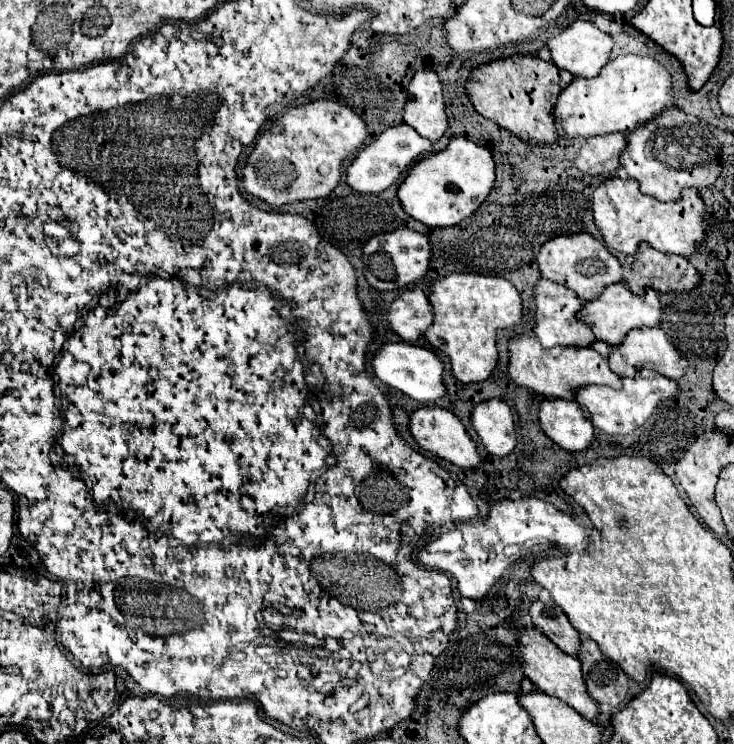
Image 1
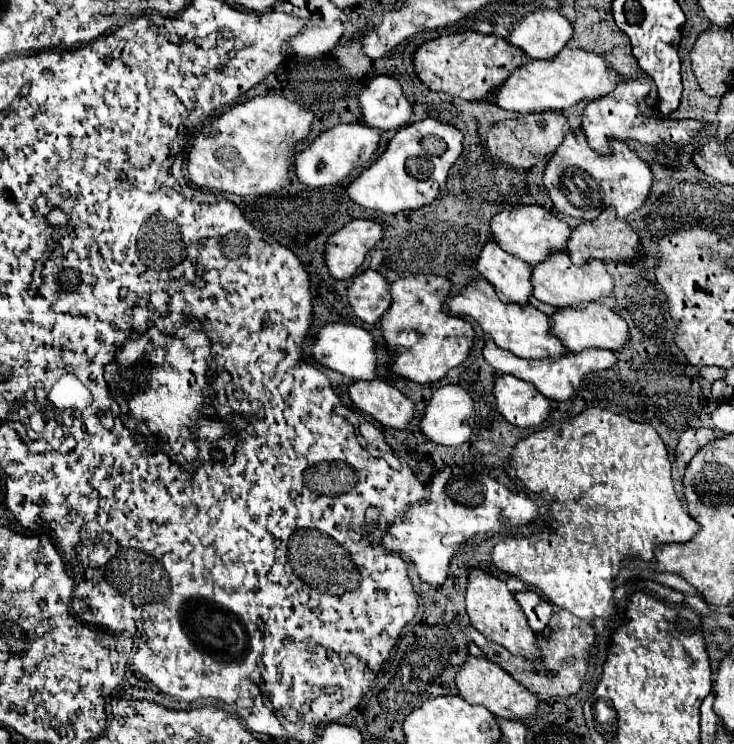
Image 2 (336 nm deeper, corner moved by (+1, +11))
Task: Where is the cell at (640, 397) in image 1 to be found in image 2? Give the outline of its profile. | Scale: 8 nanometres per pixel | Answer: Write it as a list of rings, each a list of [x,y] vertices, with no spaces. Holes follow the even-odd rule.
[[[484,337],[484,349],[482,349],[484,361],[494,367],[496,373],[510,373],[526,383],[532,383],[544,397],[554,401],[566,401],[574,395],[574,391],[580,387],[582,377],[594,371],[608,369],[616,363],[616,357],[612,351],[606,349],[586,349],[586,353],[566,353],[562,357],[548,357],[548,359],[522,359],[514,353],[500,349],[494,341]]]

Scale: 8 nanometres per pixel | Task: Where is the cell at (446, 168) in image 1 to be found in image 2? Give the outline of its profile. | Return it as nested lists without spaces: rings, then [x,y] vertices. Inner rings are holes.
[[[426,117],[422,121],[398,129],[396,135],[388,141],[386,151],[346,187],[346,193],[356,205],[372,211],[400,213],[406,209],[418,209],[422,205],[432,203],[438,197],[440,185],[446,181],[448,169],[456,163],[460,153],[462,153],[462,133],[448,123],[440,123],[432,117]],[[430,135],[444,141],[446,145],[444,153],[428,155],[422,149],[420,141]]]

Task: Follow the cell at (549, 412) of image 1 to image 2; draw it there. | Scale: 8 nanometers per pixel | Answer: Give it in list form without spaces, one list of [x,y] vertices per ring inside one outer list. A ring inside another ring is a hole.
[[[496,375],[492,393],[498,413],[516,427],[538,427],[550,413],[550,399],[516,377]]]

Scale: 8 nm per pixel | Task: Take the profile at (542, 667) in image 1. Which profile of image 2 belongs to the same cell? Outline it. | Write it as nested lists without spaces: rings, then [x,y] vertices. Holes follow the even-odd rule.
[[[470,571],[466,585],[466,613],[470,617],[470,625],[478,629],[488,641],[494,641],[506,647],[514,655],[522,655],[528,659],[538,659],[540,649],[536,647],[536,635],[526,625],[526,617],[520,605],[514,601],[514,595],[508,591],[506,583],[486,571]]]

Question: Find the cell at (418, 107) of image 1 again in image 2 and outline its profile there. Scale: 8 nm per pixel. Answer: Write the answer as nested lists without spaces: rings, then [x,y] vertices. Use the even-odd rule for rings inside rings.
[[[374,77],[358,93],[360,121],[382,131],[396,131],[410,123],[412,105],[402,95],[402,87],[394,77]]]

